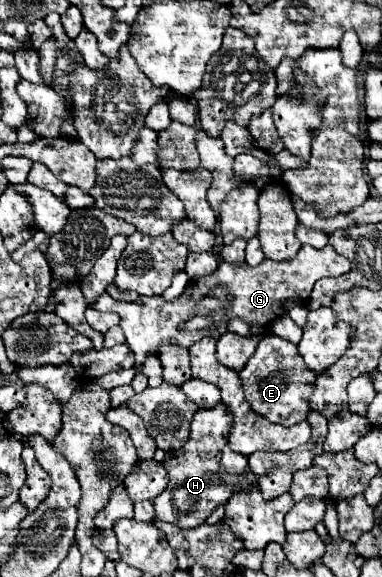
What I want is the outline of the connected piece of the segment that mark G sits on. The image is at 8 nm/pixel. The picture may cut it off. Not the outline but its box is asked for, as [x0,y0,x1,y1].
[94,245,350,371]

